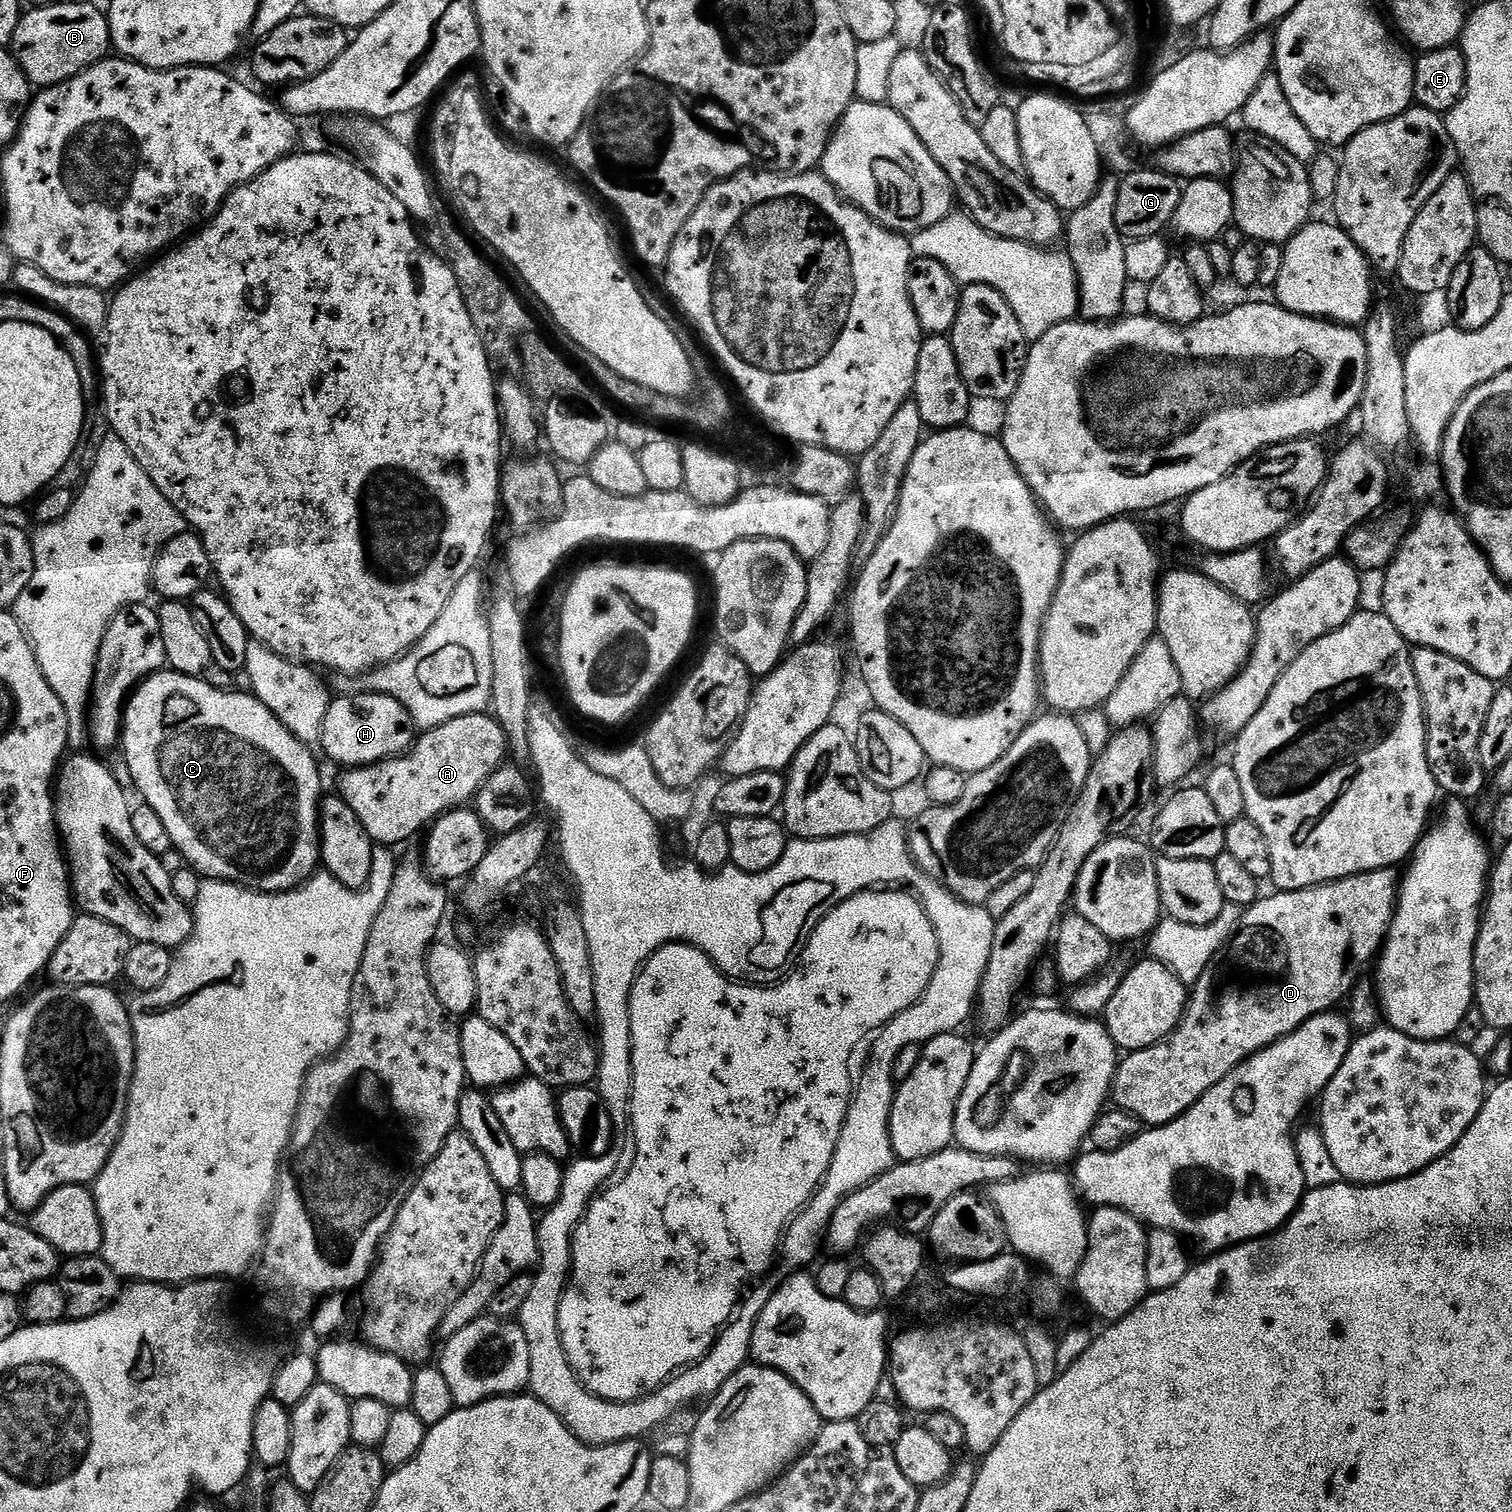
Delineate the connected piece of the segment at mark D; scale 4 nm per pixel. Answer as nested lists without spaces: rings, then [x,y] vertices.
[[[1383,868],[1373,872],[1363,872],[1347,876],[1341,880],[1333,880],[1331,884],[1319,884],[1316,888],[1303,888],[1293,892],[1273,891],[1273,896],[1265,895],[1263,898],[1251,904],[1250,907],[1241,915],[1240,926],[1236,929],[1236,935],[1228,941],[1223,952],[1217,959],[1202,970],[1202,978],[1191,985],[1188,1003],[1184,1005],[1184,1016],[1180,1019],[1180,1024],[1164,1040],[1159,1040],[1154,1046],[1143,1048],[1137,1052],[1127,1053],[1119,1061],[1116,1069],[1116,1077],[1112,1079],[1112,1090],[1110,1100],[1117,1109],[1128,1112],[1136,1117],[1141,1125],[1159,1126],[1169,1124],[1171,1120],[1178,1119],[1186,1109],[1194,1106],[1202,1098],[1202,1094],[1209,1092],[1230,1070],[1234,1070],[1244,1060],[1249,1060],[1256,1052],[1261,1052],[1274,1042],[1278,1042],[1283,1036],[1289,1036],[1298,1026],[1302,1026],[1310,1018],[1321,1016],[1324,1012],[1335,1009],[1336,1003],[1340,999],[1351,997],[1358,981],[1361,979],[1360,971],[1364,967],[1371,965],[1377,959],[1382,945],[1388,934],[1388,927],[1392,925],[1392,916],[1396,913],[1396,897],[1400,891],[1402,876],[1396,868]]]

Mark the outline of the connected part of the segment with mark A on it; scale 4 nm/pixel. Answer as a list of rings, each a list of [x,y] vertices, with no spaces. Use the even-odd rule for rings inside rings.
[[[475,712],[474,714],[466,714],[462,718],[454,718],[448,720],[442,726],[437,728],[430,728],[421,731],[417,735],[413,745],[402,756],[395,756],[393,760],[384,760],[380,764],[368,764],[365,768],[349,768],[343,773],[344,777],[340,780],[340,788],[338,788],[338,795],[344,799],[346,806],[350,806],[350,810],[354,810],[354,814],[358,814],[358,822],[362,822],[362,826],[366,826],[366,834],[370,834],[373,845],[376,846],[397,846],[403,840],[408,840],[411,836],[416,836],[425,831],[433,822],[440,819],[446,812],[455,812],[456,809],[471,805],[476,798],[476,792],[481,786],[487,782],[492,774],[501,768],[509,755],[508,739],[504,737],[502,726],[496,720],[495,716],[485,714],[482,712]]]

